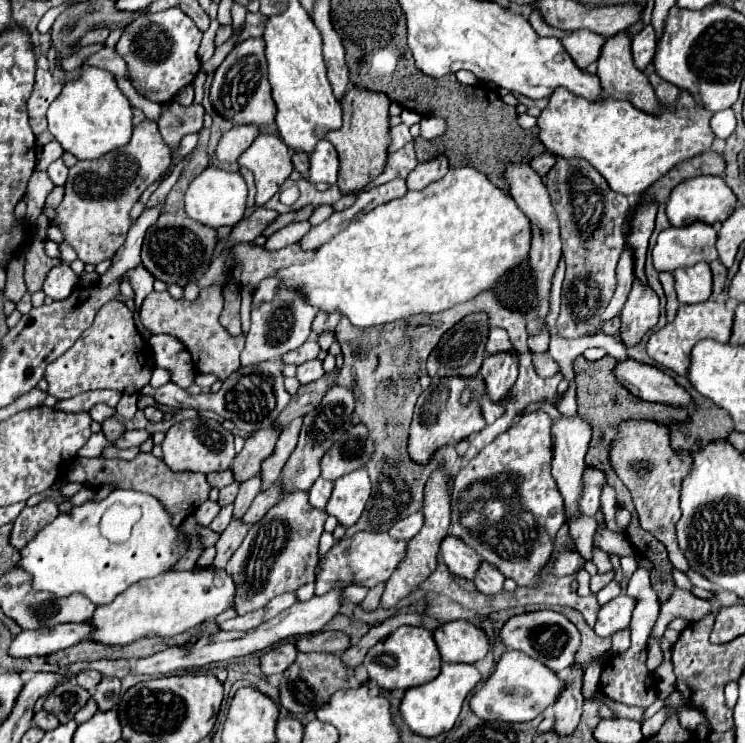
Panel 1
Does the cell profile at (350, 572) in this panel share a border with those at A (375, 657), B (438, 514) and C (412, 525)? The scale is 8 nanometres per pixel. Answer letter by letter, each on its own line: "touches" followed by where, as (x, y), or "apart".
A: apart
B: touches (400, 563)
C: touches (397, 538)

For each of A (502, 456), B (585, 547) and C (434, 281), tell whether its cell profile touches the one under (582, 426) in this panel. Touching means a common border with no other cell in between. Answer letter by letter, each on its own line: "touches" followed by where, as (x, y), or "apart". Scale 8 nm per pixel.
A: touches (553, 476)
B: touches (574, 517)
C: apart

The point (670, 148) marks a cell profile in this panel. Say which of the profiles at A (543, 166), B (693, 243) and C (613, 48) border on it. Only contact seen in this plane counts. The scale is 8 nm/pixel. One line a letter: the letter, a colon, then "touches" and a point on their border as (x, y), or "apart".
A: touches (550, 153)
B: apart
C: touches (632, 104)

